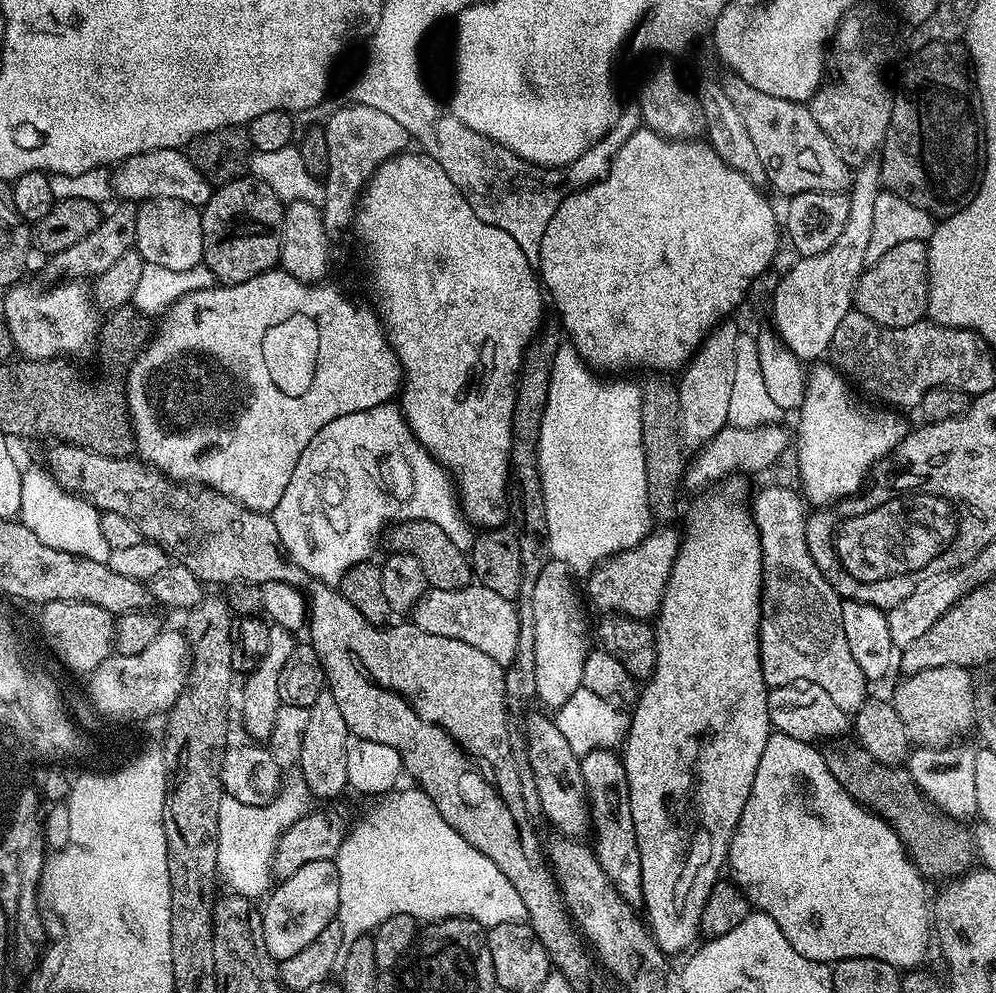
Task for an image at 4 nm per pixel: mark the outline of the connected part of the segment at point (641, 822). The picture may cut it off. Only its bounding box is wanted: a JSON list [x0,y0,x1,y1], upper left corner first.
[622,474,774,954]

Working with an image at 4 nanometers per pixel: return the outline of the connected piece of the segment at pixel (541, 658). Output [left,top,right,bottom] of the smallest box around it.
[530,558,590,706]

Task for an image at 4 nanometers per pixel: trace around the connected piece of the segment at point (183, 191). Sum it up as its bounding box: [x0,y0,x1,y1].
[112,148,214,208]

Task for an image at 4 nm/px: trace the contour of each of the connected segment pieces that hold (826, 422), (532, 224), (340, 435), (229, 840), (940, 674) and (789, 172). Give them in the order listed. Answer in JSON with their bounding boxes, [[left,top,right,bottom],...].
[[794,363,910,506],[492,106,642,250],[270,402,470,585],[218,793,305,898],[890,664,977,748],[723,74,853,198]]

